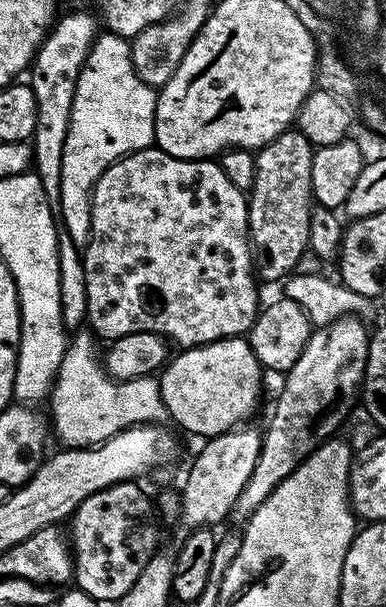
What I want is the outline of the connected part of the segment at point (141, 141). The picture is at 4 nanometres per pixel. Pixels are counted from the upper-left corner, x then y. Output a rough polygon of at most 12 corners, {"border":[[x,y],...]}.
{"border":[[104,30],[77,78],[61,166],[63,231],[83,246],[92,187],[153,147],[157,89]]}

